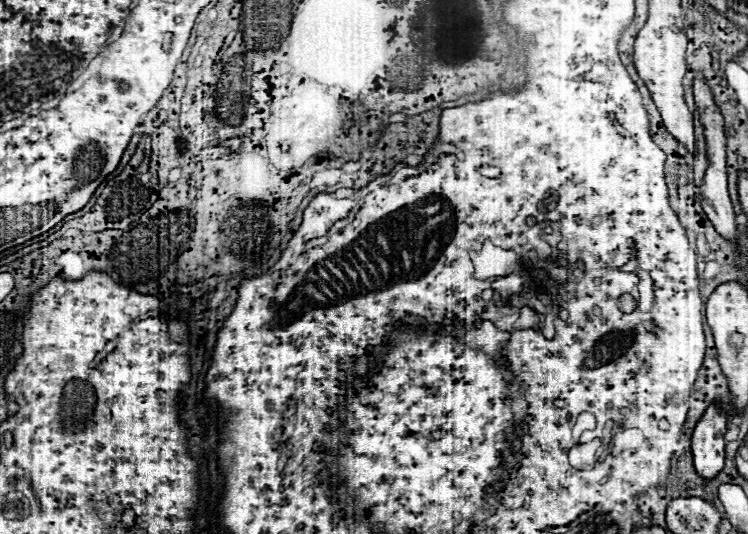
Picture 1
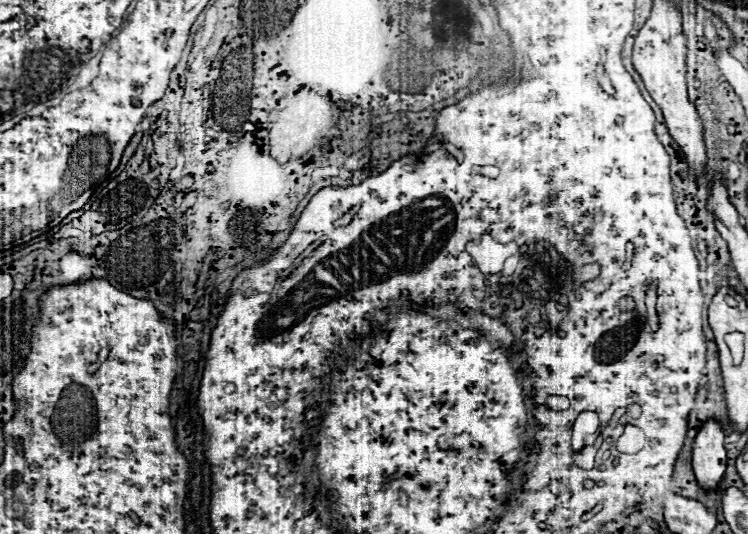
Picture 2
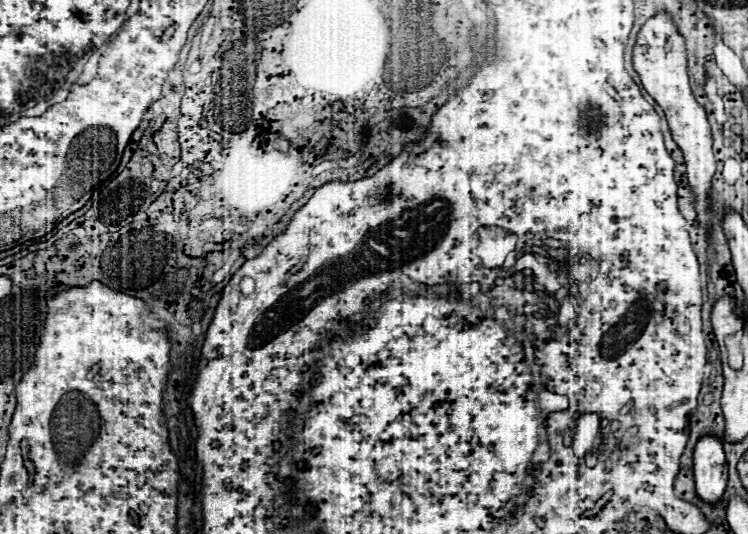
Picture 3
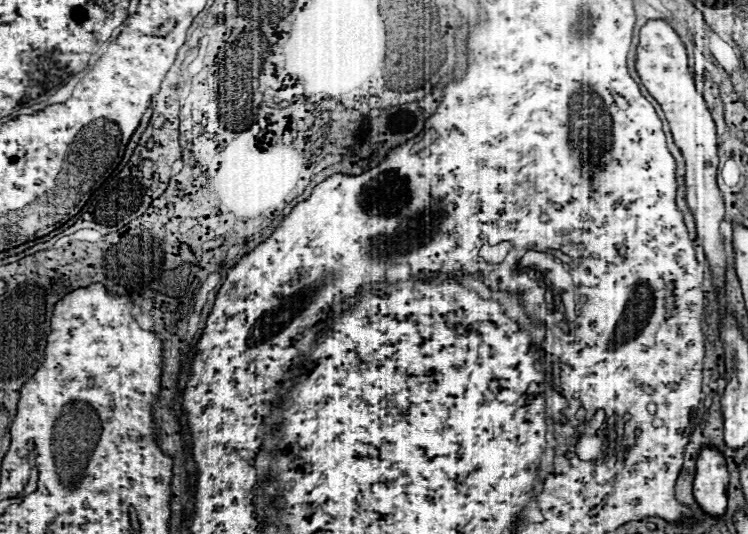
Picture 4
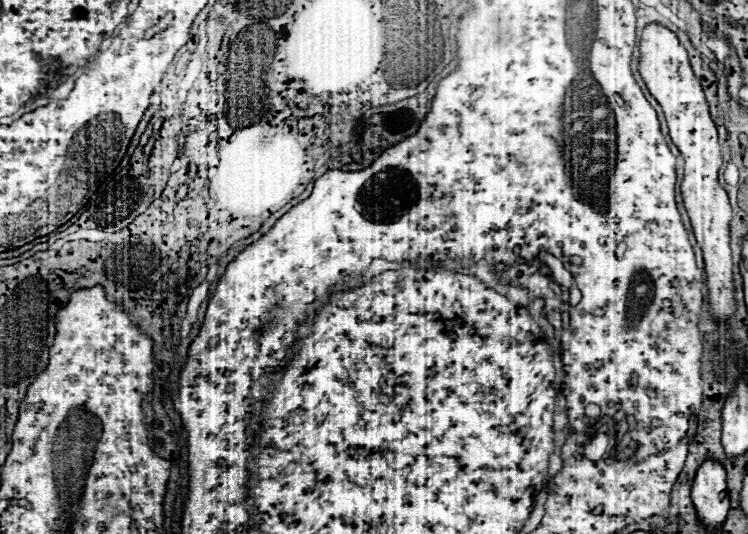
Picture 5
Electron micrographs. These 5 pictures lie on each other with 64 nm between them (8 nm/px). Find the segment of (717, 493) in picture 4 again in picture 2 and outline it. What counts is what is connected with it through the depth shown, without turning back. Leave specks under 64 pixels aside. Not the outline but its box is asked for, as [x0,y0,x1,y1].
[692,420,726,490]

